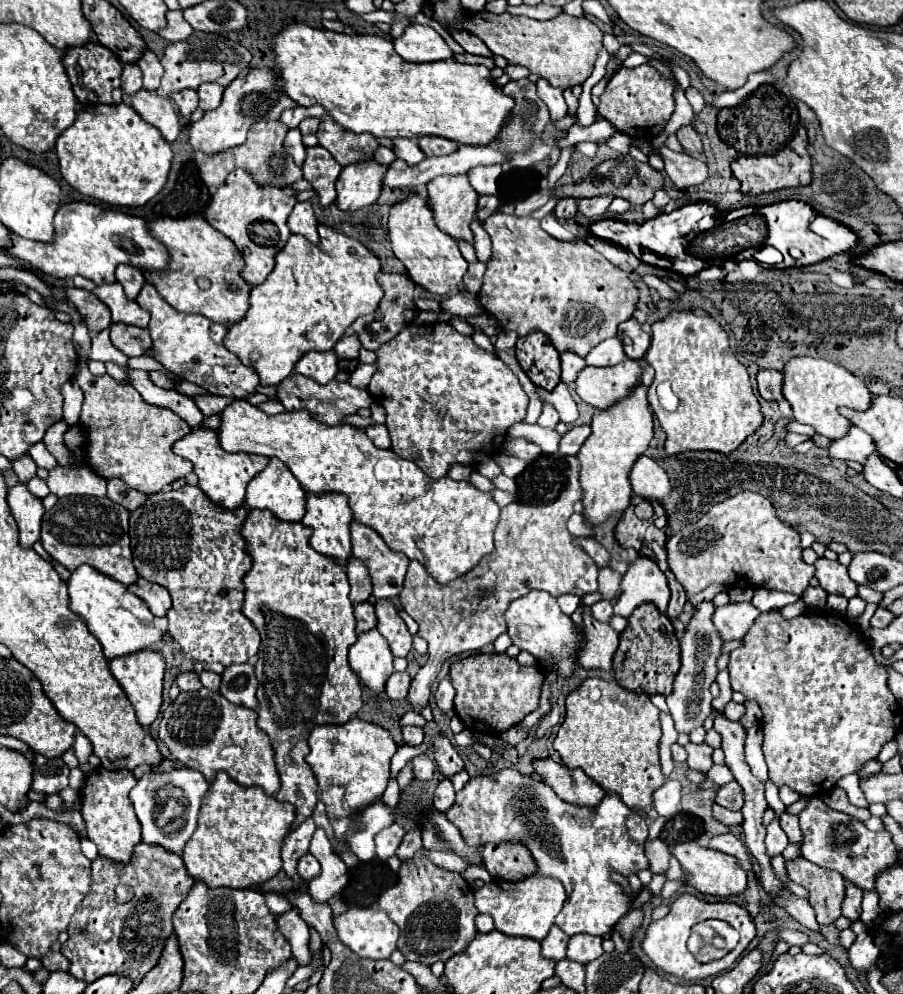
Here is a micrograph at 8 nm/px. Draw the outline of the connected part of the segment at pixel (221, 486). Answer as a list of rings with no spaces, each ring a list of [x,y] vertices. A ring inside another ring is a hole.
[[[197,427],[191,429],[191,433],[187,433],[183,439],[179,439],[173,445],[173,451],[185,459],[189,459],[193,463],[193,473],[199,477],[199,487],[201,491],[217,505],[225,507],[225,509],[235,509],[241,507],[245,503],[245,487],[247,483],[267,467],[269,459],[261,457],[261,455],[253,455],[253,453],[227,453],[225,449],[221,449],[219,445],[219,433],[207,427]]]

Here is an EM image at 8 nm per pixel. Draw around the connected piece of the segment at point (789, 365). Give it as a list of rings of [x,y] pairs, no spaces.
[[[793,357],[785,363],[783,397],[789,401],[795,421],[811,425],[817,433],[829,439],[839,439],[851,427],[851,423],[843,415],[839,415],[839,407],[865,411],[871,403],[871,393],[861,379],[857,379],[837,363],[815,357]]]

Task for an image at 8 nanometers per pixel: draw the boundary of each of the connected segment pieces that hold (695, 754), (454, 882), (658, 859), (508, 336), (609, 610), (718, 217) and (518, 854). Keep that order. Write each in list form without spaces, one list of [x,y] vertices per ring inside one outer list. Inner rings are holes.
[[[689,743],[685,749],[687,749],[687,753],[689,753],[689,757],[687,757],[687,765],[689,765],[689,769],[707,775],[709,769],[713,767],[713,761],[711,761],[711,753],[713,753],[713,749],[711,749],[707,743],[701,743],[701,745],[693,745],[693,743]]]
[[[421,859],[421,863],[401,863],[399,883],[379,897],[379,905],[399,925],[401,935],[397,949],[407,961],[425,965],[447,961],[465,951],[477,933],[475,917],[479,911],[473,903],[473,889],[469,883],[461,875],[425,863],[425,859]]]
[[[655,839],[655,841],[647,841],[647,857],[649,857],[649,869],[653,873],[665,873],[669,867],[669,847]]]
[[[503,331],[503,333],[499,333],[499,337],[497,337],[497,341],[495,341],[495,349],[497,351],[501,351],[501,349],[513,349],[517,342],[517,333],[513,333],[513,331]]]
[[[601,599],[601,601],[597,601],[597,603],[593,603],[591,605],[591,617],[595,617],[597,621],[609,621],[609,617],[613,615],[613,607],[611,607],[611,603],[609,601],[605,601],[605,599]]]
[[[699,201],[699,203],[687,203],[687,205],[683,205],[683,207],[679,207],[671,213],[661,213],[655,219],[645,221],[643,225],[613,221],[613,219],[599,221],[599,223],[591,225],[591,233],[601,237],[601,239],[607,239],[607,241],[621,245],[623,249],[631,251],[639,261],[645,261],[649,265],[657,265],[657,267],[671,269],[671,271],[677,271],[681,275],[687,275],[687,273],[693,273],[693,271],[697,273],[699,269],[705,267],[705,261],[701,261],[699,257],[689,253],[689,245],[691,245],[693,237],[697,233],[703,233],[703,231],[715,227],[723,219],[725,219],[725,215],[719,209],[715,209],[715,205]]]
[[[517,843],[485,845],[483,863],[489,875],[503,881],[521,881],[535,873],[535,863],[529,859],[529,851]]]

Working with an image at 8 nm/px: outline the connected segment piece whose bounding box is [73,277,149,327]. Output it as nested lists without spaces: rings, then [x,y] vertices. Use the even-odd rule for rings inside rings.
[[[73,277],[73,285],[95,293],[109,307],[113,321],[121,321],[121,323],[129,323],[129,325],[137,325],[137,327],[147,327],[149,313],[145,309],[141,309],[135,301],[129,301],[123,287],[117,281],[105,283],[105,285],[95,285],[93,281],[89,281],[85,277]]]

